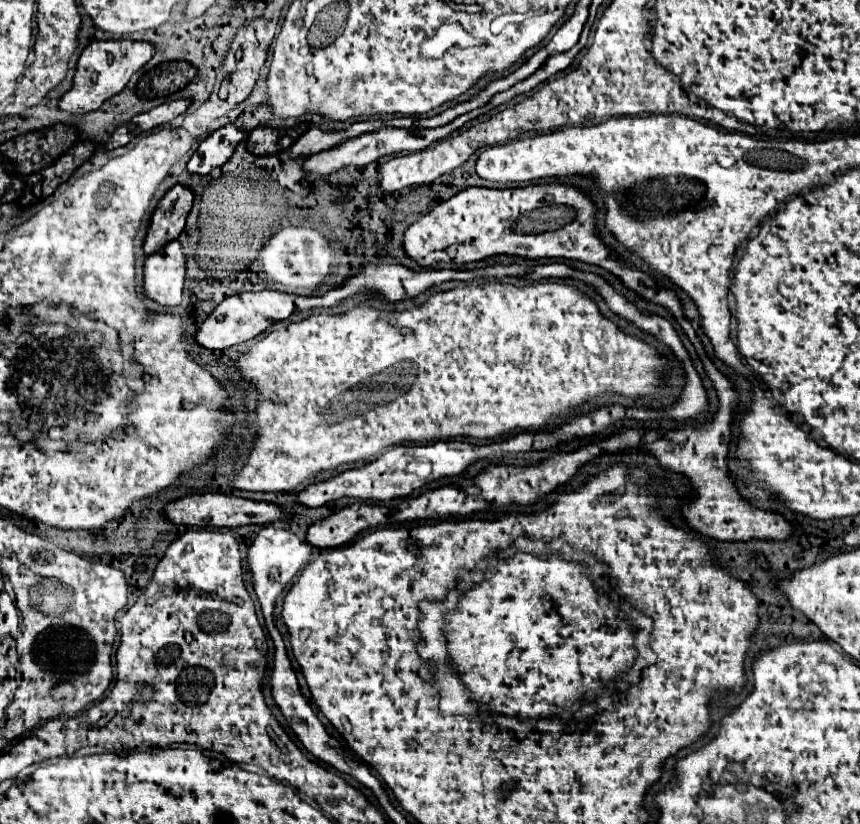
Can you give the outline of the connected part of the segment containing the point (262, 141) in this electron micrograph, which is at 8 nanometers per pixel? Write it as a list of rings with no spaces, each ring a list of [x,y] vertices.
[[[255,128],[247,138],[247,150],[255,156],[269,156],[279,152],[279,132],[271,128]]]

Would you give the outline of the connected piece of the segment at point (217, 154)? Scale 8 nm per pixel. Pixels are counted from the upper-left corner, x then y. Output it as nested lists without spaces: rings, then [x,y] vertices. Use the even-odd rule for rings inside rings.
[[[227,124],[219,130],[215,130],[209,138],[205,138],[199,144],[195,154],[191,156],[191,160],[187,162],[187,172],[205,176],[213,168],[223,166],[231,158],[235,146],[243,140],[243,136],[245,134],[239,128],[235,128],[233,124]]]

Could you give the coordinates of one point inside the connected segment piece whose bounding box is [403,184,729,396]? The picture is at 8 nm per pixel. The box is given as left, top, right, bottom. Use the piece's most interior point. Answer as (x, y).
(476, 224)

